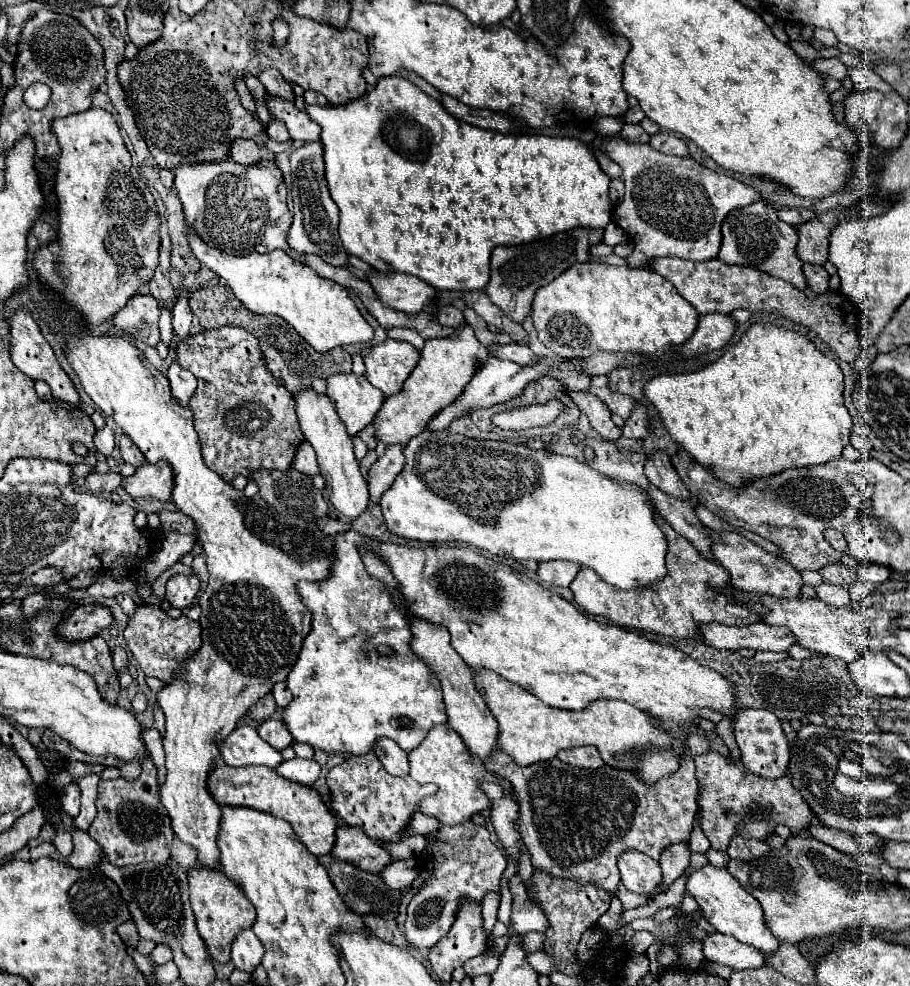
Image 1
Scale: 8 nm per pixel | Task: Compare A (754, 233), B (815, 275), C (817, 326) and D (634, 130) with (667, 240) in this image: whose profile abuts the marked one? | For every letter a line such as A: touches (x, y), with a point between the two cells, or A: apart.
A: touches (725, 217)
B: apart
C: touches (685, 259)
D: touches (631, 140)

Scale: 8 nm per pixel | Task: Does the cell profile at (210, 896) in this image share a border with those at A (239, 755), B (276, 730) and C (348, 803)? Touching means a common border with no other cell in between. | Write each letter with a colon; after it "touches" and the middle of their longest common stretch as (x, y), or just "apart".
A: apart
B: apart
C: apart

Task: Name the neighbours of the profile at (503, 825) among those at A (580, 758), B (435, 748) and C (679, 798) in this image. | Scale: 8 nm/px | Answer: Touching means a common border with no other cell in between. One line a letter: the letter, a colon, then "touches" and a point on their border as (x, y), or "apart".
A: apart
B: touches (488, 795)
C: touches (517, 816)

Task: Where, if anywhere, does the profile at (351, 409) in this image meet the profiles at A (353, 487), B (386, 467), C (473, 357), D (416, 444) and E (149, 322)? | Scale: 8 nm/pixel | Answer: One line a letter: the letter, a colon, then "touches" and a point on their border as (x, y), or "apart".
A: touches (337, 414)
B: apart
C: touches (377, 410)
D: apart
E: apart

